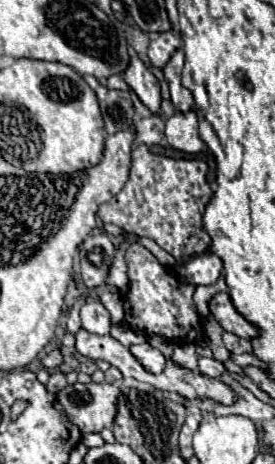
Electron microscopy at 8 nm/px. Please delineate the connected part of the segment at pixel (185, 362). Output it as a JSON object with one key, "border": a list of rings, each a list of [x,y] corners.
{"border":[[[176,343],[172,359],[174,359],[176,365],[180,365],[184,369],[190,369],[190,371],[198,369],[198,365],[196,365],[198,363],[198,355],[194,351],[194,343]]]}

